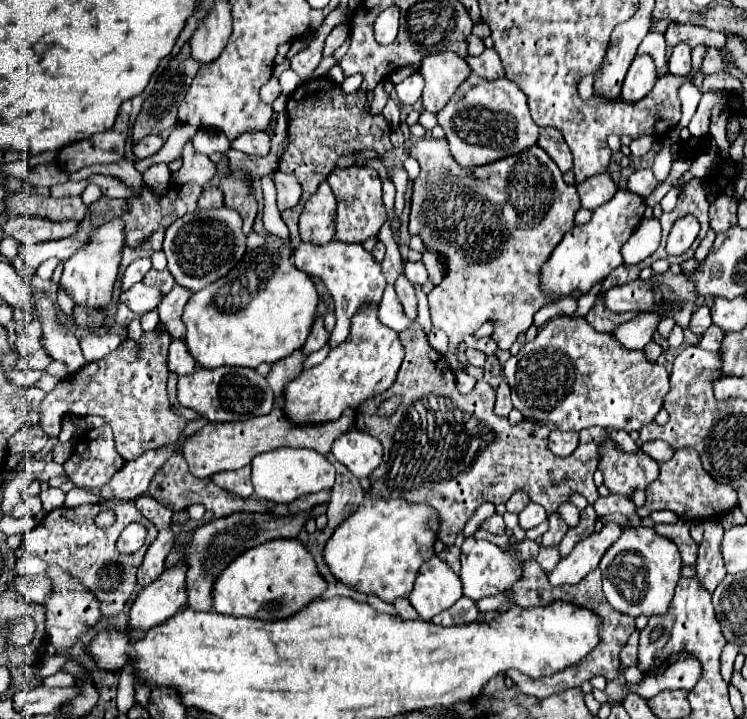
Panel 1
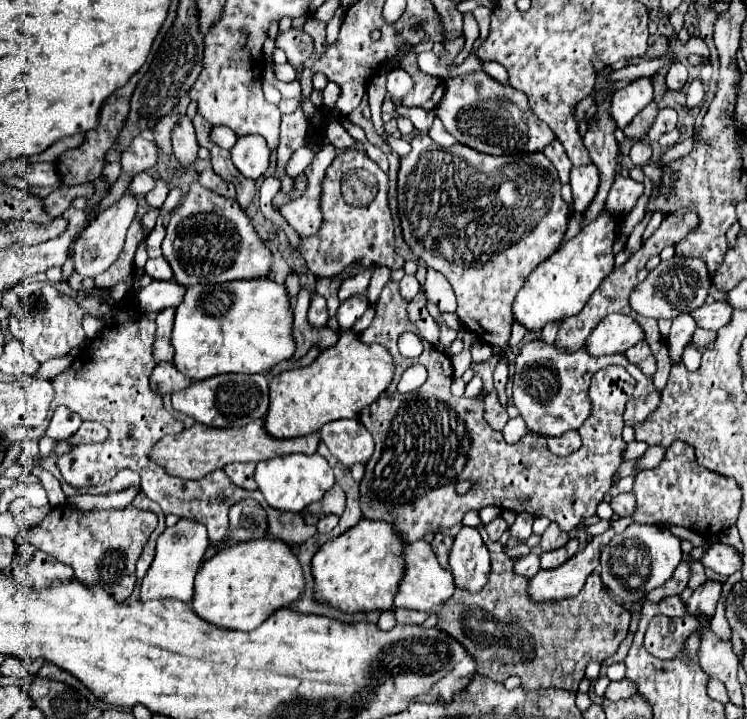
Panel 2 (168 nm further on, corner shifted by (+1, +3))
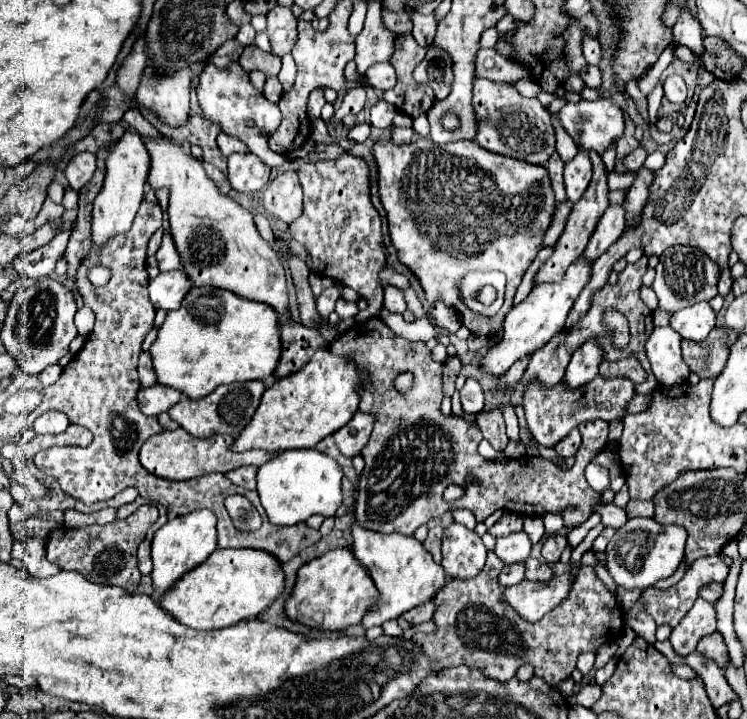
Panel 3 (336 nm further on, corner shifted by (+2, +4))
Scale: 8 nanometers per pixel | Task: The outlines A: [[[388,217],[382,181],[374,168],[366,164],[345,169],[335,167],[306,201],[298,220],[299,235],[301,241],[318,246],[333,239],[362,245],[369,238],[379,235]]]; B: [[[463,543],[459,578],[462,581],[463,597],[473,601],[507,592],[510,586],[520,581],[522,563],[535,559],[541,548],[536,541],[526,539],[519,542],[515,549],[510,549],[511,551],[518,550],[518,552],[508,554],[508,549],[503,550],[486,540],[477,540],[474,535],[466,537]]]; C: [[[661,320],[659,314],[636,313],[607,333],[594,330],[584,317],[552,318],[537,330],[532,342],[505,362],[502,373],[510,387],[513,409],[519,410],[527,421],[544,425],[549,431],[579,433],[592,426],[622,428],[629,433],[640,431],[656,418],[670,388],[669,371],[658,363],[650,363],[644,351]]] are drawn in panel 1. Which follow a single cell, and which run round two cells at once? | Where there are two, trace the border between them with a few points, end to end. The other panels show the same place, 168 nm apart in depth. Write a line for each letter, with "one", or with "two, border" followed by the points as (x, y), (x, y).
A: two, border (327, 179), (326, 181), (336, 202), (333, 238)
B: one
C: two, border (611, 332), (620, 343), (629, 349), (643, 350)

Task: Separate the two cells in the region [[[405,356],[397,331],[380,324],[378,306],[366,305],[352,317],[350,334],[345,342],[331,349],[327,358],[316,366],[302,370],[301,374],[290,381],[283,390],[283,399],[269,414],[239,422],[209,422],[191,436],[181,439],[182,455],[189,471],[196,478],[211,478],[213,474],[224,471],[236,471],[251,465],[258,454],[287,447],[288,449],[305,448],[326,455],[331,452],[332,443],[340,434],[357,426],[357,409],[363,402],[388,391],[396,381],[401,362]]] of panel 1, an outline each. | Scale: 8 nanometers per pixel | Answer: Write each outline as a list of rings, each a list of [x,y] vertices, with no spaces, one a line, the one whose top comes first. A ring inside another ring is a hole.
[[[366,305],[352,317],[350,334],[345,342],[331,349],[327,358],[316,366],[302,370],[283,390],[280,407],[292,423],[326,423],[340,418],[346,409],[359,409],[363,402],[388,391],[396,381],[401,362],[405,356],[397,331],[380,324],[378,306]]]
[[[280,404],[269,414],[250,418],[239,422],[209,422],[191,436],[181,439],[182,455],[188,464],[189,471],[196,478],[211,478],[213,474],[224,471],[236,471],[239,468],[251,465],[258,454],[287,447],[288,449],[305,448],[315,450],[318,454],[326,455],[331,452],[332,443],[340,434],[357,426],[354,418],[358,420],[357,409],[346,409],[337,420],[326,423],[295,424],[284,415]]]

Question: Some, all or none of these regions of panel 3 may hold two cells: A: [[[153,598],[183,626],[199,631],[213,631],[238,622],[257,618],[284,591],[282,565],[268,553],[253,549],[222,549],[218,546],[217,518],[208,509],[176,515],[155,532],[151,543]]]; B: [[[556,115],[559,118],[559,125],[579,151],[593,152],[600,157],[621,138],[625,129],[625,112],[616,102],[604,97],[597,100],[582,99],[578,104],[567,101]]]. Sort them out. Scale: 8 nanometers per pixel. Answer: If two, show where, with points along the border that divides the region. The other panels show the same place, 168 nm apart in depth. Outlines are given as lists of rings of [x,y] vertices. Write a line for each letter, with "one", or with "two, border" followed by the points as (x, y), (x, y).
A: two, border (218, 546), (208, 557), (186, 571), (156, 598)
B: one

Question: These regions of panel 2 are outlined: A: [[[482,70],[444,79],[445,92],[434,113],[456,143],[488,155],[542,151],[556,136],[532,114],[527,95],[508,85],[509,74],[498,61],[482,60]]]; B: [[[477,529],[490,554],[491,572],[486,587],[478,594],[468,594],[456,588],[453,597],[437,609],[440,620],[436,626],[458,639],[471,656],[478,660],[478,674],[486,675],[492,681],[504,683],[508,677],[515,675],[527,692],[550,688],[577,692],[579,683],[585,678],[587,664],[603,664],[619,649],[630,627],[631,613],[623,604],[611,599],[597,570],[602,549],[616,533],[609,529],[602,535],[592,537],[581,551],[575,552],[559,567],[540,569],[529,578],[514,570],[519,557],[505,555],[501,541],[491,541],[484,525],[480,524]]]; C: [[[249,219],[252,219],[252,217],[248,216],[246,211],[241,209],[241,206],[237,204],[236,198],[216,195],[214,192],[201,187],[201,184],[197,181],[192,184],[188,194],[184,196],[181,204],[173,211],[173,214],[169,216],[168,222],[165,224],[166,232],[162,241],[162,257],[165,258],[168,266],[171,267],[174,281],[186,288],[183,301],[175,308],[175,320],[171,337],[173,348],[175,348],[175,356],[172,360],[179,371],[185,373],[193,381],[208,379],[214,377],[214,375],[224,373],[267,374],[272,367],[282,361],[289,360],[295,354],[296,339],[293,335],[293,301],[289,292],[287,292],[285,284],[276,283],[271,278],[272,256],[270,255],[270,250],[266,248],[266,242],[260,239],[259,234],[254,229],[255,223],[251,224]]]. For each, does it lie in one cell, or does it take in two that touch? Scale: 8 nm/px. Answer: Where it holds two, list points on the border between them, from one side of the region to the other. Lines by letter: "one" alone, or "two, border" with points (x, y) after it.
A: two, border (482, 70), (496, 80), (507, 84)
B: two, border (596, 568), (585, 579), (576, 594), (558, 600), (535, 601), (527, 591), (530, 578)
C: two, border (269, 274), (231, 279), (217, 284), (202, 283), (186, 288)

